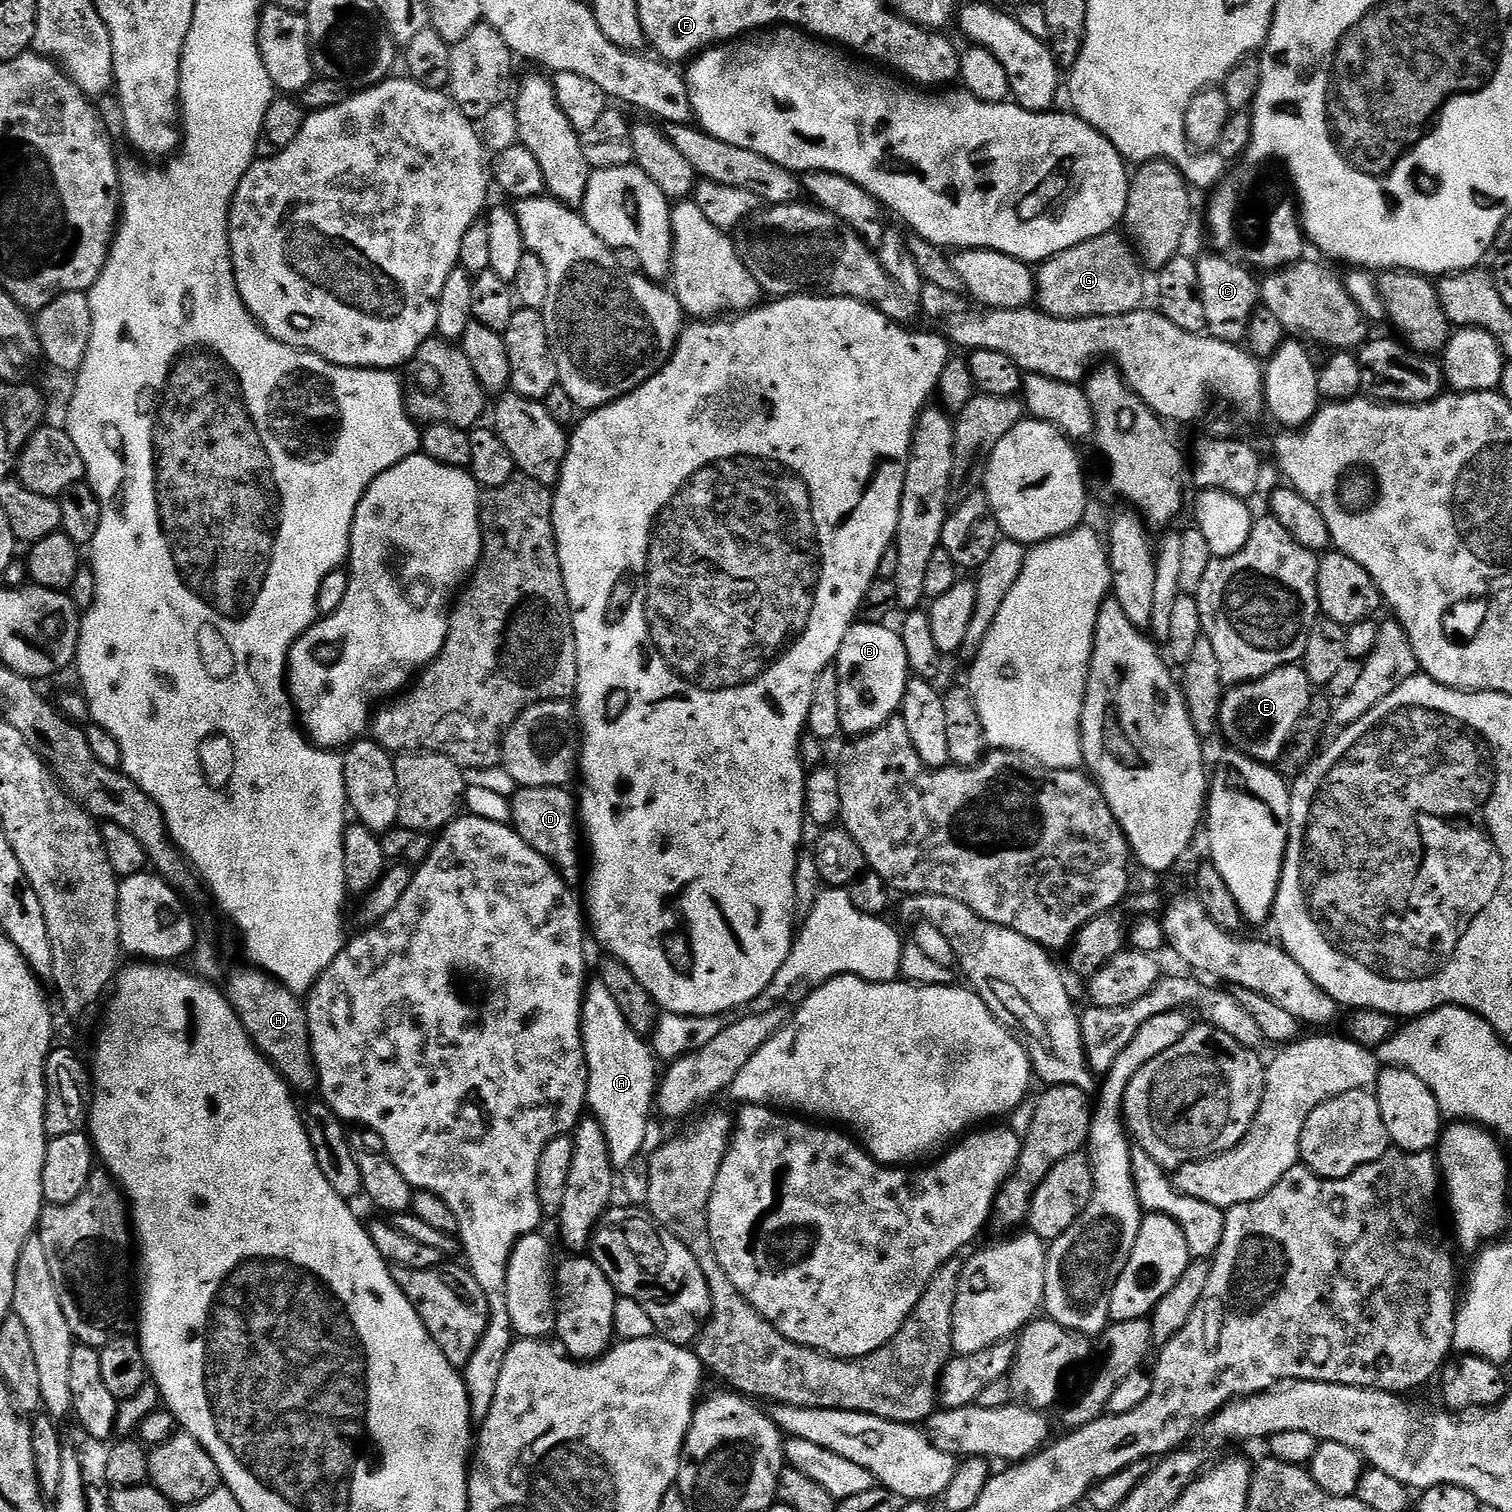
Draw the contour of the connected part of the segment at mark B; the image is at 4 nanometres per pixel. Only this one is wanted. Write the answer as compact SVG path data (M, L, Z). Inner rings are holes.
M857 622L846 634L846 638L840 647L840 653L836 655L834 667L838 674L840 689L838 690L838 702L842 706L841 733L845 737L855 738L864 736L868 732L878 730L891 716L900 712L900 703L904 697L904 691L910 679L908 663L906 662L906 646L902 646L902 638L895 627L883 624L865 624Z

